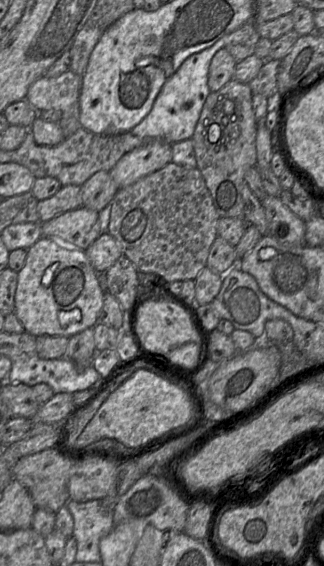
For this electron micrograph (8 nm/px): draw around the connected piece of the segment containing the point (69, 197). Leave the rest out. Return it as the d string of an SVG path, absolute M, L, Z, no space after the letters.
M62 186L52 197L38 201L39 223L45 223L54 217L82 206L81 186Z

